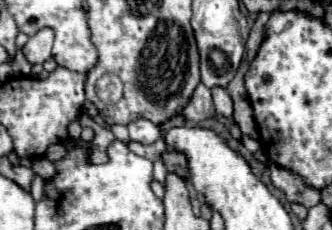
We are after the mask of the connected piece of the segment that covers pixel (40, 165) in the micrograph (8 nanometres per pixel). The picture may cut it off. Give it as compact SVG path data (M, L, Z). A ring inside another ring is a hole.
M44 156L34 160L34 168L32 168L32 170L34 170L38 176L42 176L46 182L52 180L52 178L58 174L58 168L56 168L52 162L48 162Z

